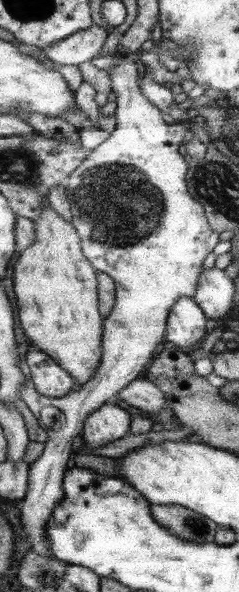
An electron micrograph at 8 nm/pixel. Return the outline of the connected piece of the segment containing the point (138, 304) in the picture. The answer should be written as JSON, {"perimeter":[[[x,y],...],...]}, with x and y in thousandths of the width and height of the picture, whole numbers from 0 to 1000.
{"perimeter":[[[502,96],[494,113],[477,113],[456,127],[469,155],[485,159],[485,218],[435,242],[372,257],[356,272],[268,307],[268,331],[289,338],[310,387],[339,399],[339,421],[389,443],[397,456],[448,461],[481,475],[481,514],[439,542],[423,617],[389,640],[268,671],[192,671],[159,664],[126,639],[79,654],[79,672],[163,711],[167,704],[192,708],[176,701],[184,688],[218,688],[218,694],[201,698],[201,715],[218,715],[218,708],[243,711],[243,718],[184,720],[205,731],[205,743],[188,745],[180,767],[126,784],[117,831],[75,855],[130,931],[142,932],[142,924],[184,924],[167,938],[209,944],[226,944],[226,939],[209,932],[192,882],[218,872],[222,860],[272,843],[272,802],[297,787],[297,775],[318,764],[314,753],[351,728],[364,704],[435,682],[490,677],[498,662],[586,639],[586,630],[636,610],[661,579],[686,573],[724,515],[757,502],[803,503],[816,498],[845,466],[845,444],[895,424],[904,410],[916,410],[912,394],[887,390],[858,365],[858,353],[795,331],[778,318],[774,299],[791,277],[745,257],[745,250],[799,216],[711,203],[686,204],[686,194],[661,182],[644,181],[640,174],[619,174],[623,167],[577,147],[577,113],[552,100]]]}

